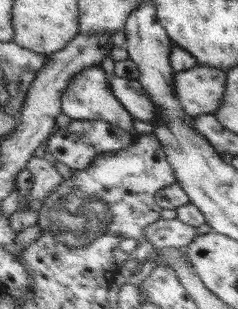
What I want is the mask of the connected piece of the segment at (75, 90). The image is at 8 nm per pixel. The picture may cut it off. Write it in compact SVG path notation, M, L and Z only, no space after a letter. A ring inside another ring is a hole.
M100 65L86 67L81 73L74 75L74 79L70 81L70 87L62 93L62 108L63 113L71 120L102 120L124 128L126 132L138 135L134 128L136 118L114 94L112 83L110 83L110 74Z

